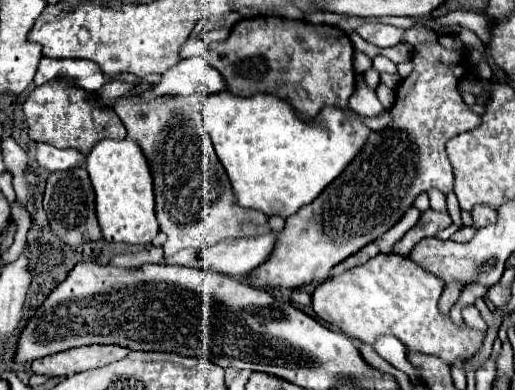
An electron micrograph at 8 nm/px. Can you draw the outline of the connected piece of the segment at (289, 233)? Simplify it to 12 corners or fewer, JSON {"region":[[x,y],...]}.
{"region":[[418,44],[392,124],[286,218],[250,286],[300,288],[452,192],[464,54]]}

